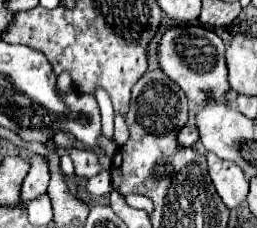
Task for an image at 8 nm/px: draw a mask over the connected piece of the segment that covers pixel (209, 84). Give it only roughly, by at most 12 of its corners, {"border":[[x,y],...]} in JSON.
{"border":[[204,26],[166,28],[158,64],[204,104],[224,98],[224,42]]}

